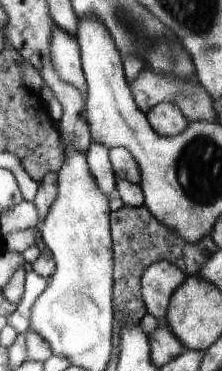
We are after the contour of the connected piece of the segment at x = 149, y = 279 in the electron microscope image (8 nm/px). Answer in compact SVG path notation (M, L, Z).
M157 261L141 276L142 299L146 310L159 322L165 321L170 298L186 280L185 272L175 263Z

